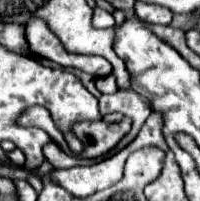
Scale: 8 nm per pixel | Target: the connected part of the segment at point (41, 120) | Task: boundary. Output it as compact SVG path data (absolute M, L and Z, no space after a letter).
M29 107L29 109L19 117L19 123L21 123L23 127L39 127L39 129L45 129L45 131L49 133L49 137L51 137L65 153L73 155L71 149L69 149L69 145L67 145L67 141L65 141L63 135L61 135L61 131L59 131L59 129L55 127L55 123L51 121L51 115L49 115L49 111L47 111L45 107Z

